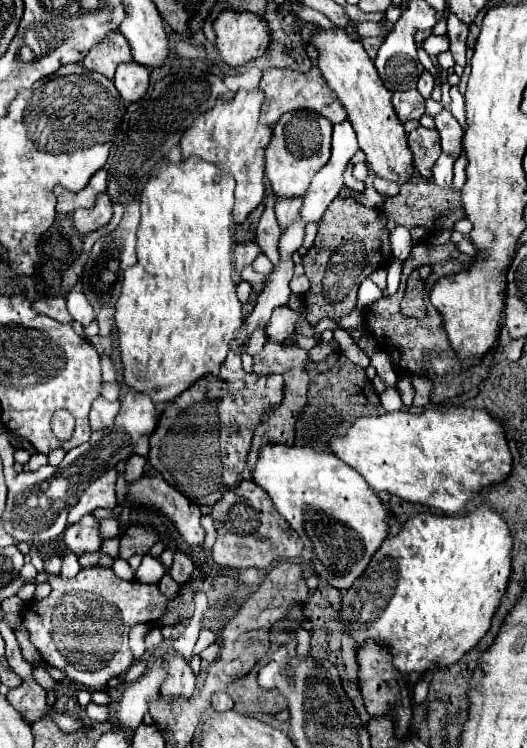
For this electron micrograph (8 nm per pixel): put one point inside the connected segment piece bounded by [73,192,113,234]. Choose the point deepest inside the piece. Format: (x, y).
(84, 221)

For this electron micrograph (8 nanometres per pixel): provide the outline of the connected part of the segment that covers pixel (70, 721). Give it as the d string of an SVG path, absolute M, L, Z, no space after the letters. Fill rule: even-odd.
M53 714L53 720L57 722L57 726L65 732L75 732L77 728L81 728L81 724L77 722L77 718L69 716L69 714Z

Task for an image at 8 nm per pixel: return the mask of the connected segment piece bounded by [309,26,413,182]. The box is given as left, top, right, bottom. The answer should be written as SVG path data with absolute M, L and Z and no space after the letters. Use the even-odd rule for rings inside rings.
M315 26L309 44L317 50L317 68L321 70L327 86L337 94L337 100L343 104L347 120L357 132L359 148L365 152L371 170L383 178L391 178L397 182L409 180L413 174L413 158L407 146L403 124L399 122L391 106L391 90L387 90L381 82L375 64L365 52L363 44L351 38L343 28L323 30L321 26Z

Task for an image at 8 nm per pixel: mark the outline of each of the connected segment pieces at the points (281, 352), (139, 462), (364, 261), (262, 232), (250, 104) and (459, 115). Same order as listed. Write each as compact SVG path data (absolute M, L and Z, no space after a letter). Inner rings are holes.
M267 340L265 348L255 356L253 372L255 374L281 374L285 380L285 390L283 390L283 400L267 410L263 422L257 426L257 430L253 434L253 444L251 444L249 458L247 458L249 468L253 468L253 462L257 460L257 450L259 450L261 442L293 444L297 416L307 404L307 388L309 388L309 376L307 376L307 368L305 368L307 362L309 362L309 356L299 346L287 346L287 344L279 344L279 342L271 342L271 340Z
M133 454L129 460L127 460L127 470L125 470L125 480L131 482L131 480L137 480L143 476L143 468L145 468L145 462L147 458L145 456L139 456L139 454Z
M337 196L319 220L313 248L303 256L305 276L311 282L309 292L303 294L307 322L317 324L325 316L335 320L347 316L353 310L353 304L357 304L359 284L387 262L387 258L391 258L391 244L385 214L379 208L363 206L355 198ZM341 242L345 242L345 250L341 250Z
M267 182L267 196L265 196L263 204L265 204L265 210L261 214L261 220L259 220L259 226L257 226L257 232L255 232L255 244L269 256L274 271L279 266L277 244L279 244L281 230L279 230L277 220L275 220L275 212L273 212L275 198L273 198L269 182Z
M261 88L257 90L239 90L235 98L225 100L217 98L215 106L193 120L193 124L183 132L181 136L181 150L183 156L197 154L199 158L205 158L207 162L213 162L227 172L235 176L237 188L235 188L235 210L233 218L235 222L243 222L247 214L261 204L265 194L265 182L263 182L263 148L267 146L273 130L271 126L261 122L261 106L265 102L265 94Z
M451 86L451 106L449 106L449 110L457 118L461 128L467 128L467 122L465 122L465 102L463 102L463 96L457 90L457 86Z

